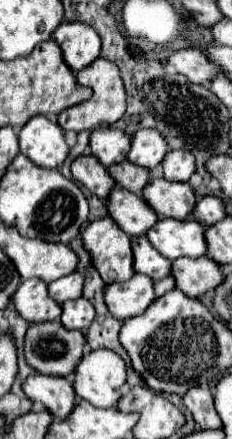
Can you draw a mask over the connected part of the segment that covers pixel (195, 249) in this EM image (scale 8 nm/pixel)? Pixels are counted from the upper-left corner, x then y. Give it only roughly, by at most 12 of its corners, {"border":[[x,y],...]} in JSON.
{"border":[[161,219],[147,233],[167,259],[203,257],[207,227]]}

